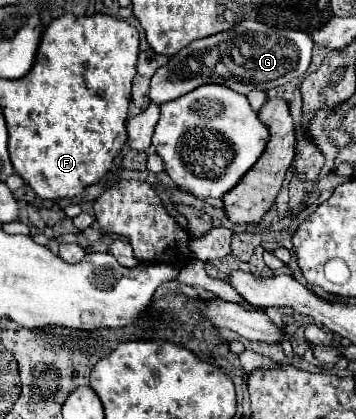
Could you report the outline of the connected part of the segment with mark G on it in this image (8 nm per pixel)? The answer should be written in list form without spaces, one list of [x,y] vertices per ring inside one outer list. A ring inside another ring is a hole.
[[[244,20],[236,28],[190,42],[174,54],[170,62],[156,70],[150,84],[150,100],[164,104],[176,100],[202,84],[222,84],[238,94],[252,90],[272,90],[296,78],[302,78],[310,66],[314,42],[302,30],[272,28],[262,22]]]

